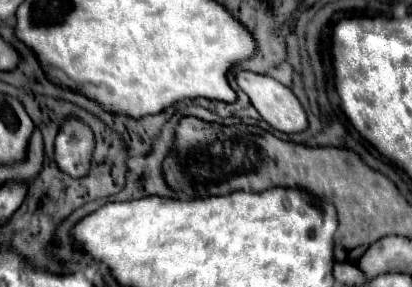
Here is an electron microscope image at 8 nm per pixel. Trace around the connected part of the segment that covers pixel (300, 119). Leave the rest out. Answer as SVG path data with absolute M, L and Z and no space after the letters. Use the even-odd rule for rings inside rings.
M239 72L237 84L249 94L253 106L273 128L293 134L309 126L305 108L293 90L279 80L255 72Z

